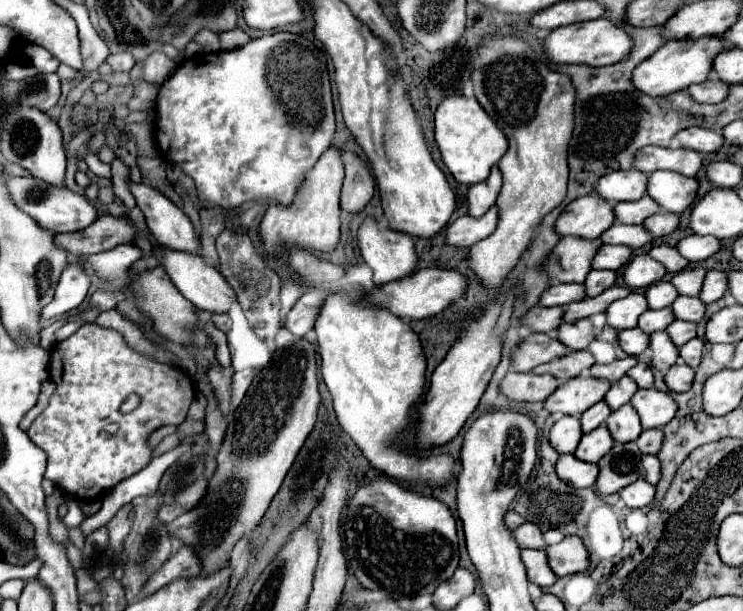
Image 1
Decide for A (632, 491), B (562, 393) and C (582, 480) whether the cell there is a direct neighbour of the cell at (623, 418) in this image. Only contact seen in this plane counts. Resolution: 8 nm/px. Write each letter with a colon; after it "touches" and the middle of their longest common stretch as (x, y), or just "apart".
A: apart
B: apart
C: apart

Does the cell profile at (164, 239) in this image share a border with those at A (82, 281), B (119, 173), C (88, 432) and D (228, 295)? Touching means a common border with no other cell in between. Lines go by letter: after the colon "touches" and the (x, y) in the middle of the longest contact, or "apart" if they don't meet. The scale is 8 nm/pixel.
A: apart
B: touches (131, 192)
C: apart
D: touches (177, 250)

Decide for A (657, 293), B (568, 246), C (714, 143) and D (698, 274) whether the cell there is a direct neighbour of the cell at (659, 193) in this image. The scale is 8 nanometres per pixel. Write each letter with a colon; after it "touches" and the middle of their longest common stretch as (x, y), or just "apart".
A: apart
B: apart
C: apart
D: apart

